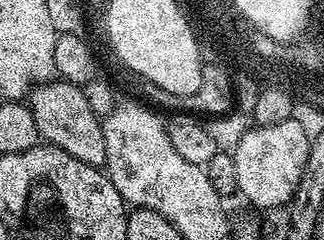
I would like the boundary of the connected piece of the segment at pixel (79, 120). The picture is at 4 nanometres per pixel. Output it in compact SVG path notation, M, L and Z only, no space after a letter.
M50 80L34 86L27 98L29 111L35 116L38 135L48 145L71 152L75 160L101 168L105 164L105 141L103 140L102 119L93 111L84 89L74 82Z

